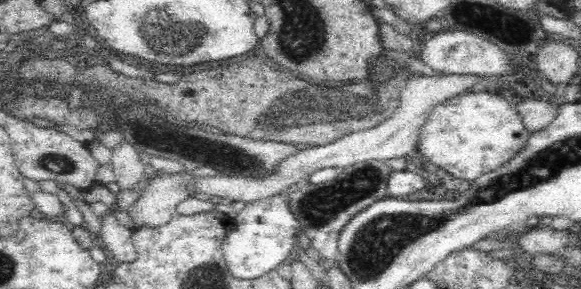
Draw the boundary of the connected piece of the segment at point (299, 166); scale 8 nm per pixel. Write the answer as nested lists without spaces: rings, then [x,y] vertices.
[[[449,74],[444,77],[425,76],[411,77],[411,81],[405,85],[400,93],[400,104],[397,111],[382,121],[379,125],[370,130],[361,130],[351,135],[342,137],[328,145],[303,146],[298,153],[287,157],[277,163],[275,169],[265,171],[261,177],[239,177],[239,175],[223,175],[218,173],[214,177],[199,177],[192,172],[188,172],[185,177],[185,190],[189,194],[206,193],[217,197],[235,201],[255,201],[261,197],[269,197],[273,194],[291,187],[293,183],[302,184],[315,170],[325,167],[347,167],[359,162],[368,160],[385,160],[393,158],[403,158],[417,147],[419,142],[420,127],[427,121],[433,108],[441,101],[447,101],[456,95],[463,94],[468,88],[473,88],[479,79],[473,75]]]

